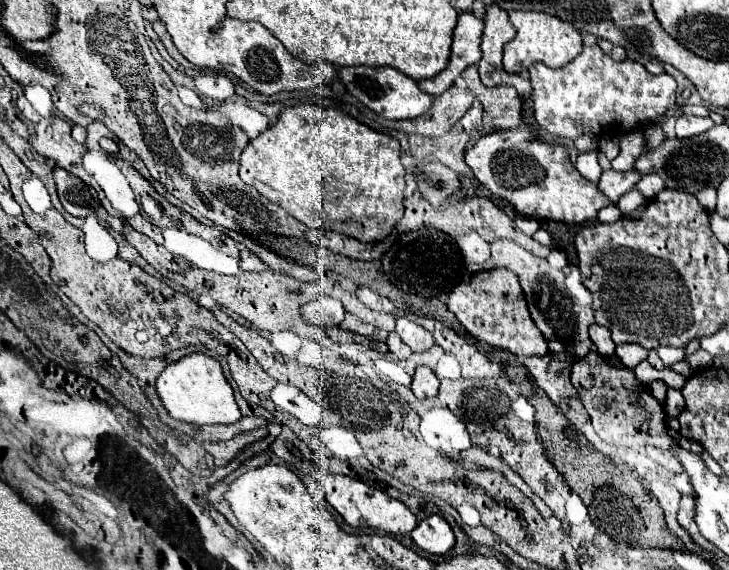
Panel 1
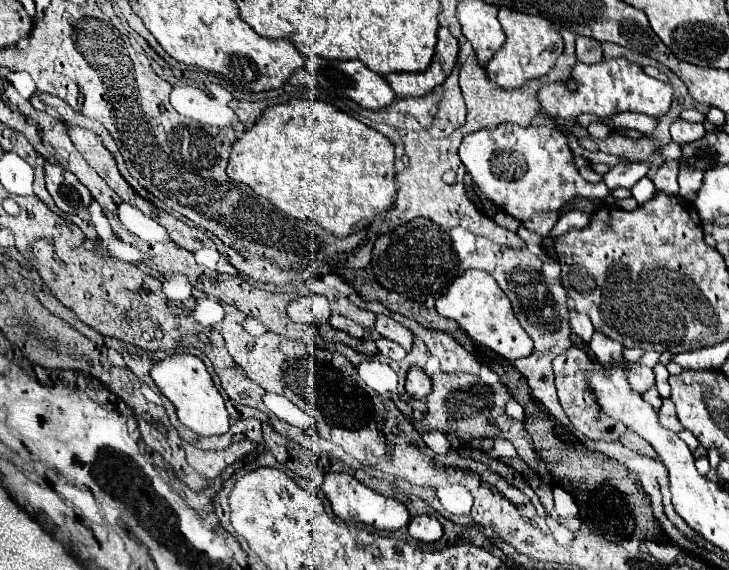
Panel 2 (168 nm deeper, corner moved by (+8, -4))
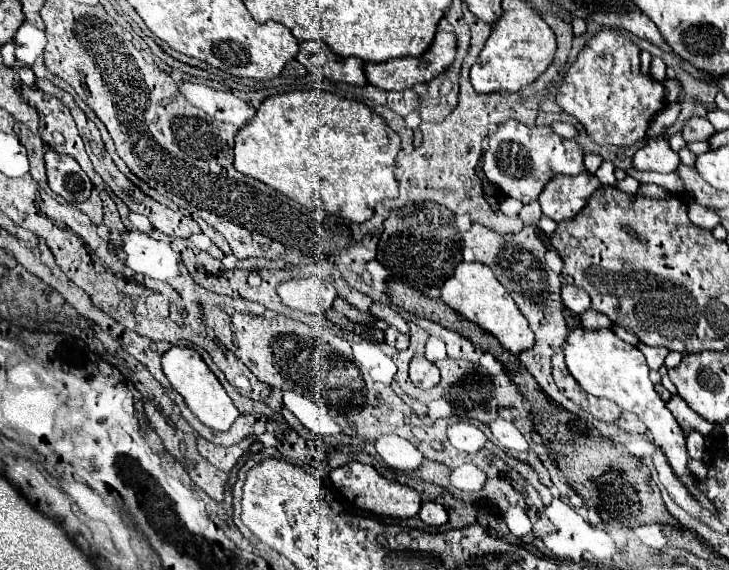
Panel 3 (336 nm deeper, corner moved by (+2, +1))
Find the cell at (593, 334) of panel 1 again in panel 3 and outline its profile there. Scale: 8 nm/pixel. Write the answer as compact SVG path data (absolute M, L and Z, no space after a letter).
M563 285L561 299L563 299L565 307L569 307L575 315L581 315L585 309L591 307L589 295L585 295L585 291L581 287L575 287L575 285Z

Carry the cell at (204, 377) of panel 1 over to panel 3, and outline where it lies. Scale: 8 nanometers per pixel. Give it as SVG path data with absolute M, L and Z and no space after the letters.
M173 345L167 353L163 353L161 363L163 363L163 371L167 379L171 381L173 389L183 395L187 407L199 417L199 421L203 421L213 431L227 431L235 423L235 419L239 417L237 407L233 405L223 385L219 383L219 379L211 373L207 363L201 359L201 355L195 349Z

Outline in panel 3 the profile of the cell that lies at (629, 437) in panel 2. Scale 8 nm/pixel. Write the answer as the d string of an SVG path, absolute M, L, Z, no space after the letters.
M623 411L617 423L619 423L619 427L623 427L626 432L644 434L647 431L646 426L642 421L639 420L635 413L627 413L627 411Z

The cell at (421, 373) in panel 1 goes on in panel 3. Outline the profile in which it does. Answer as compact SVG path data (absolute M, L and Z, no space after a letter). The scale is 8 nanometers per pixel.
M413 357L409 367L409 377L415 387L431 389L439 383L439 369L433 363L429 363L425 357Z

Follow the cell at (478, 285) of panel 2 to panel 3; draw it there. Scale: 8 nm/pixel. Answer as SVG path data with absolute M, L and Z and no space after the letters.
M477 261L459 263L455 267L455 273L441 287L441 301L447 307L451 307L453 311L457 311L459 315L463 315L465 319L477 323L481 329L495 335L499 339L499 343L515 355L533 347L533 343L535 343L535 337L533 337L531 327L527 325L527 319L517 309L517 305L511 299L511 295L507 293L507 289L497 281L497 277L493 275L493 271L487 265L481 265Z

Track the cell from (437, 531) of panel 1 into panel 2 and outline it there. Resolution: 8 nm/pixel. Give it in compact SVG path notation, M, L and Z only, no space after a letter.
M415 516L409 522L409 534L411 538L423 542L423 544L433 544L443 536L441 524L433 516Z

